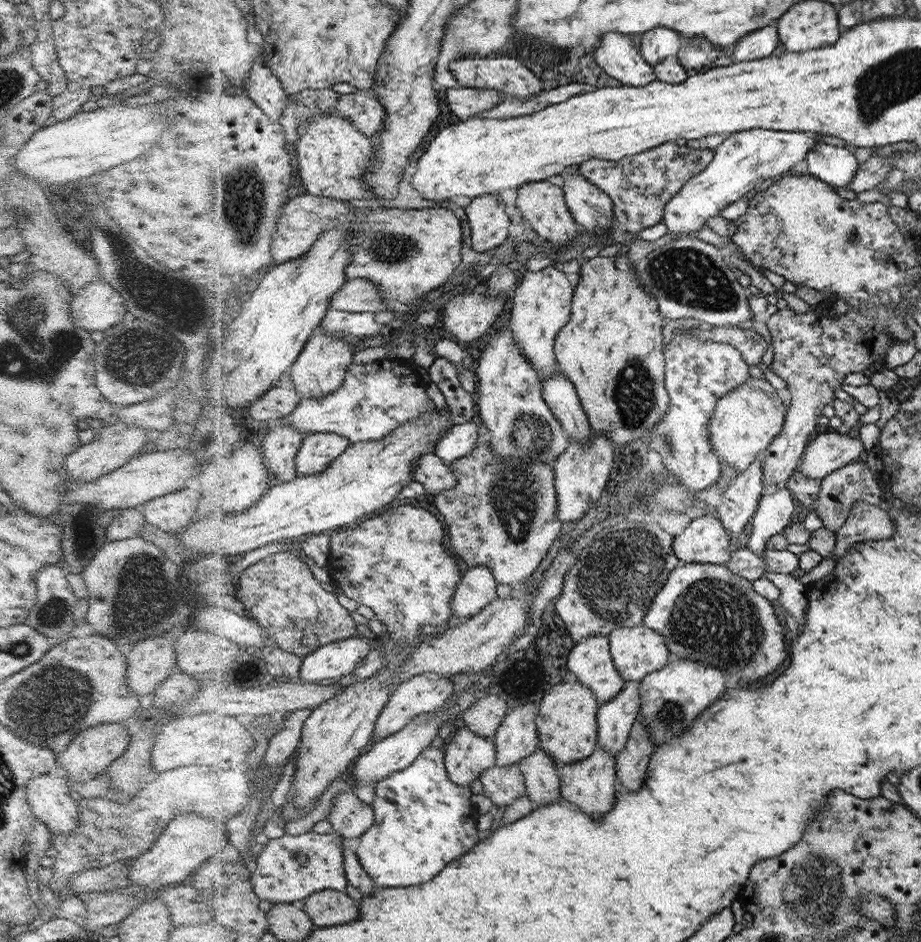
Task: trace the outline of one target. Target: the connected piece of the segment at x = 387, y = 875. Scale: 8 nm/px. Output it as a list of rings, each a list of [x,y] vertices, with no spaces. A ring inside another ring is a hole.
[[[430,745],[412,766],[376,786],[376,824],[361,836],[357,853],[379,888],[426,884],[479,841],[476,820],[481,814],[470,802],[472,790],[452,780],[446,757],[447,751]]]

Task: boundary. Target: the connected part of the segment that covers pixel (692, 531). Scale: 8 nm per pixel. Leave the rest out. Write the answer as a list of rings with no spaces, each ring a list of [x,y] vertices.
[[[705,514],[688,524],[674,539],[674,552],[683,563],[724,565],[730,560],[730,535],[714,514]]]

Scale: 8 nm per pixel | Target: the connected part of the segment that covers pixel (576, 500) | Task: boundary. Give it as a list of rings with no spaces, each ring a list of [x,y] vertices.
[[[592,432],[589,443],[585,445],[580,444],[578,441],[570,441],[566,452],[559,457],[553,465],[553,470],[556,472],[556,489],[557,489],[557,519],[562,522],[578,521],[578,518],[586,516],[592,509],[592,504],[596,500],[600,501],[600,494],[608,484],[608,474],[612,470],[612,442],[607,439],[606,435],[602,433]]]

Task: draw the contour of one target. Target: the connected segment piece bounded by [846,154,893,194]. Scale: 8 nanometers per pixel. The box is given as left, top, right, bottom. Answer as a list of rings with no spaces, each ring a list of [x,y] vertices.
[[[873,155],[862,164],[859,164],[856,175],[852,178],[852,183],[848,185],[848,190],[854,193],[861,193],[878,187],[888,173],[892,171],[893,164],[888,157]]]

